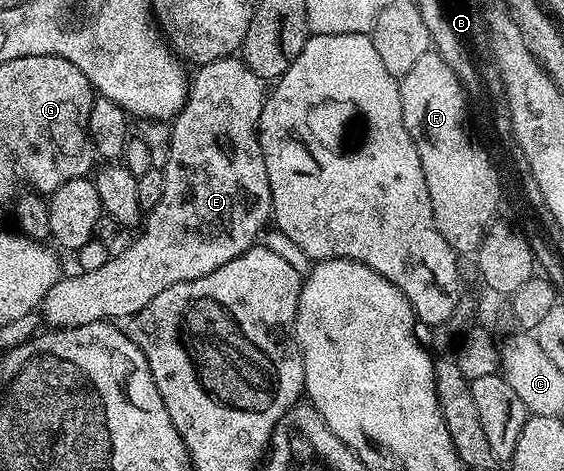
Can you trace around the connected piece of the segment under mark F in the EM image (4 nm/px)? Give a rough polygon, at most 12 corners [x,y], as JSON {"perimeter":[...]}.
{"perimeter":[[432,50],[399,80],[433,218],[456,254],[496,219],[496,165]]}

